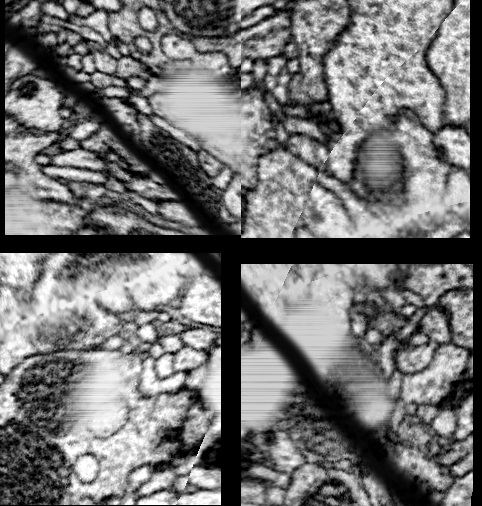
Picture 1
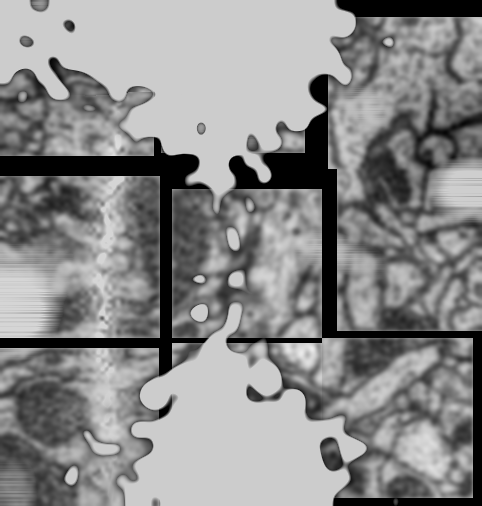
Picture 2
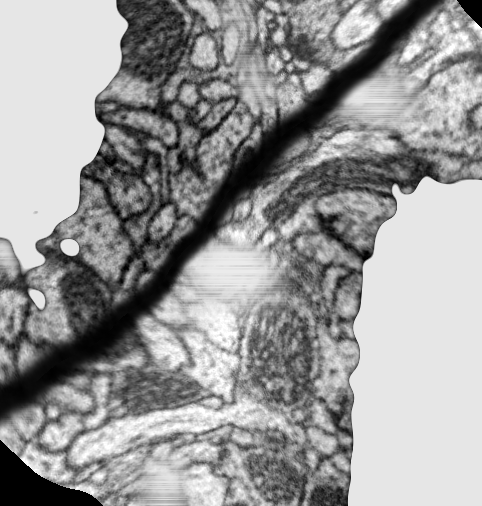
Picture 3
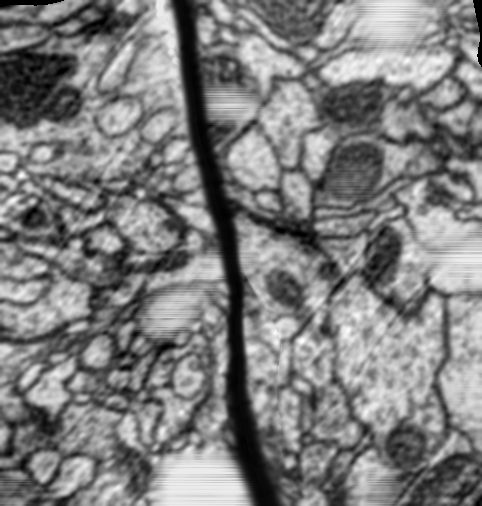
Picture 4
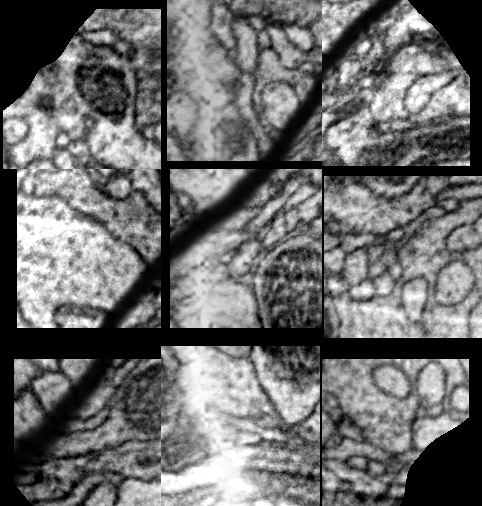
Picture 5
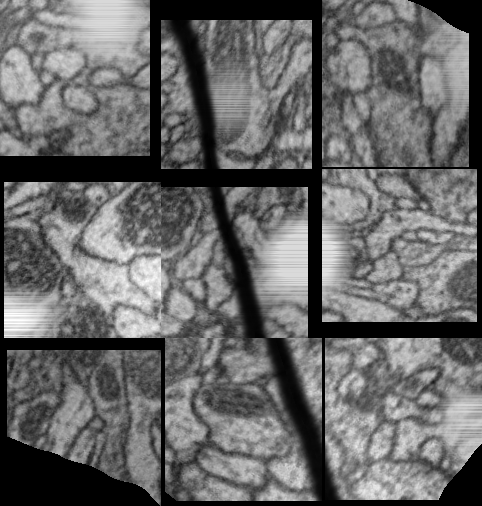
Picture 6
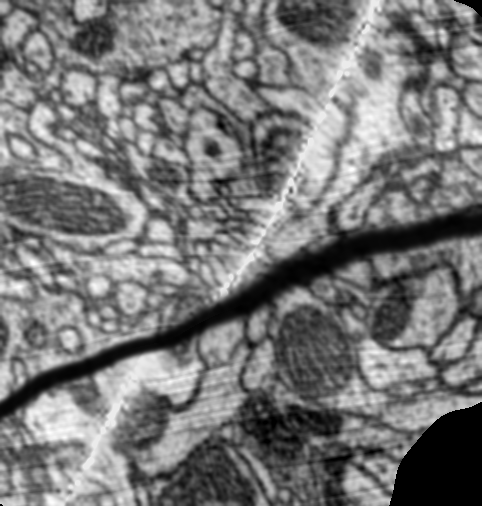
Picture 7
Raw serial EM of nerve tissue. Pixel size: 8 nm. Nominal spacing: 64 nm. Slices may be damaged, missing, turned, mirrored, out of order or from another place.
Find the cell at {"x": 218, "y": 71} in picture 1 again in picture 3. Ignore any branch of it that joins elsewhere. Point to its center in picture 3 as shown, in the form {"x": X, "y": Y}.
{"x": 189, "y": 92}

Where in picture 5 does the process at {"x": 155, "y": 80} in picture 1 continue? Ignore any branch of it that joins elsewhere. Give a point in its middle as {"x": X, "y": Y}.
{"x": 175, "y": 115}

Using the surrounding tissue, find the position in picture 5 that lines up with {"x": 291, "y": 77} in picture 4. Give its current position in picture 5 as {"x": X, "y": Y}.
{"x": 250, "y": 412}

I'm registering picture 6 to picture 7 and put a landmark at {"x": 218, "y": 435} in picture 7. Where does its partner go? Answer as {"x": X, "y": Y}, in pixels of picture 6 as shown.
{"x": 67, "y": 282}

